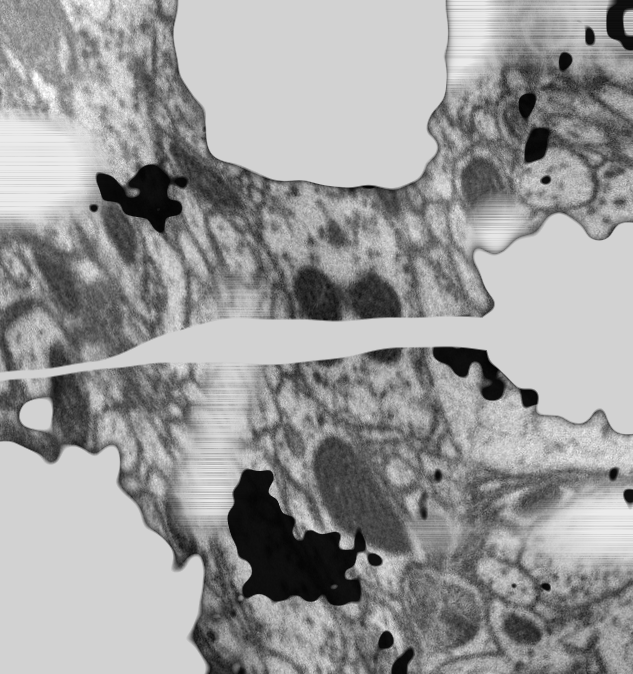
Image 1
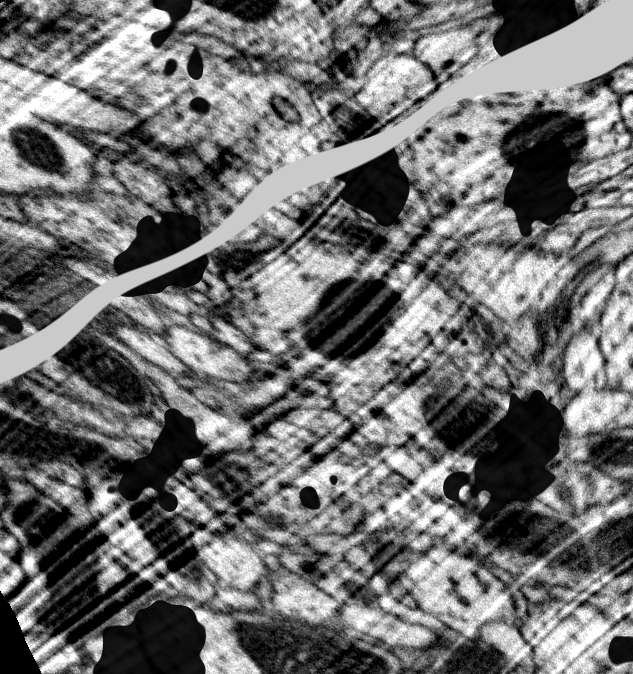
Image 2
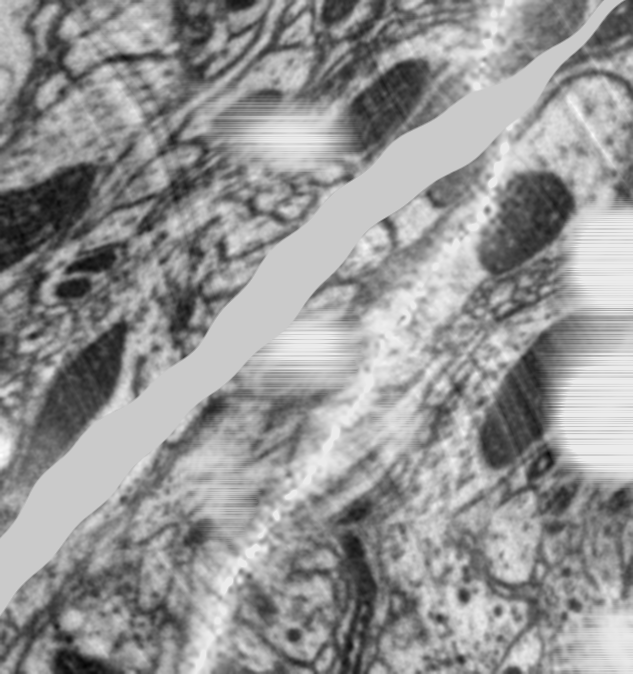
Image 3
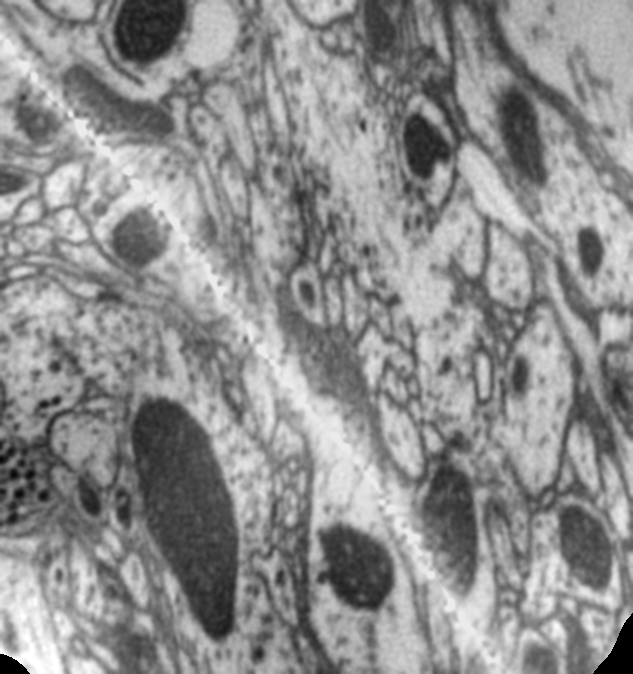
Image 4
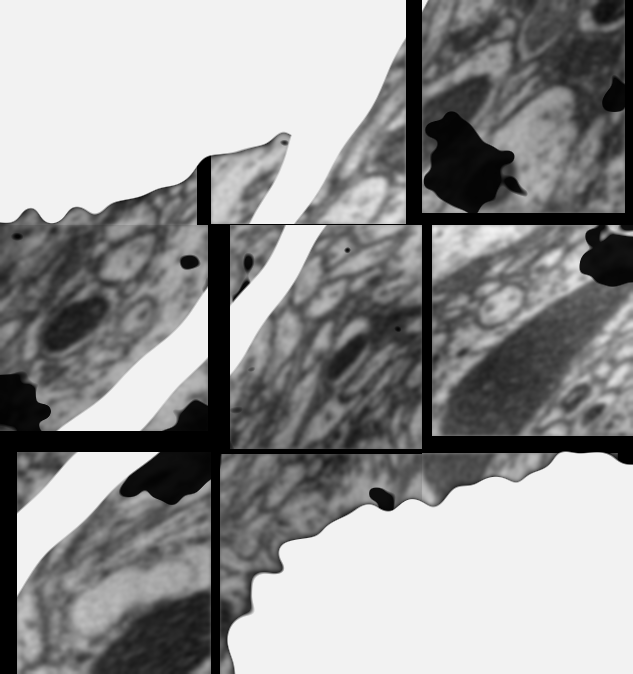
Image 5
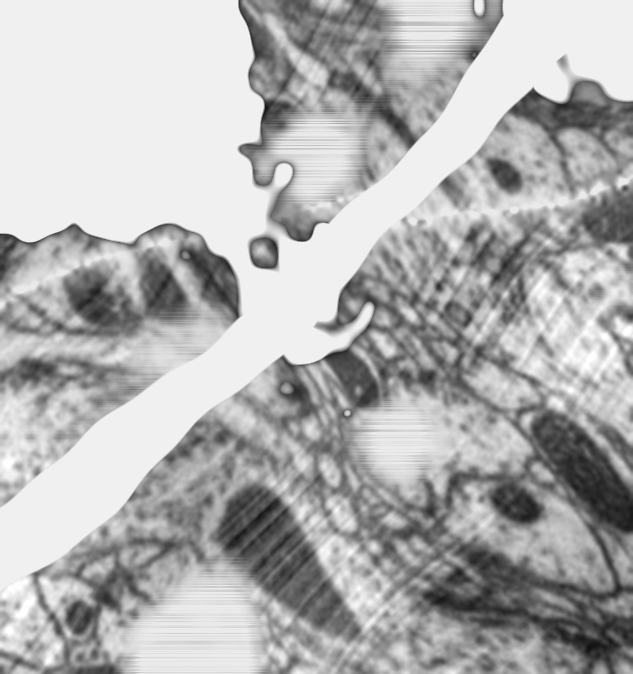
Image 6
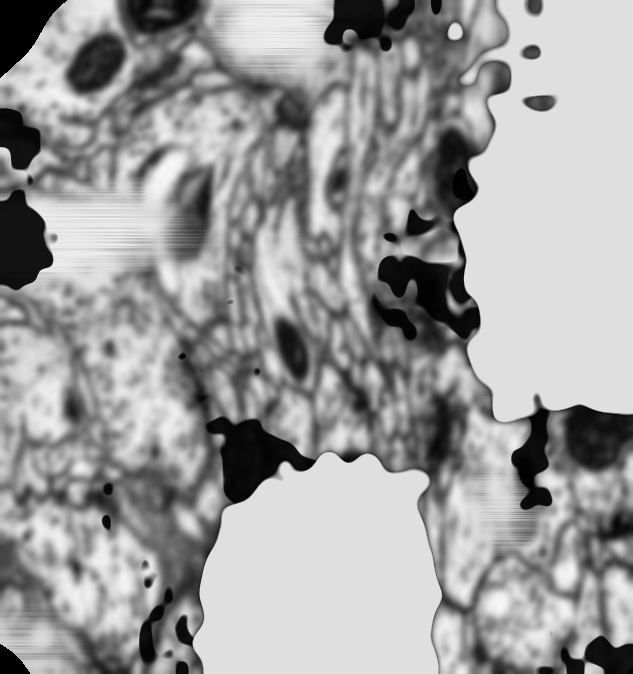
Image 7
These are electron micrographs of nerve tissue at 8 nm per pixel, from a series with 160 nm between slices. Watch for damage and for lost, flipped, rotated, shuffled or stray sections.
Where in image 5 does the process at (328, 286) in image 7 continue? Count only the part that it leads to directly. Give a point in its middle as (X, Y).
(307, 278)

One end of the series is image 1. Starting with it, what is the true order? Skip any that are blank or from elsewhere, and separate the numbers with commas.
1, 2, 3, 4, 5, 6, 7

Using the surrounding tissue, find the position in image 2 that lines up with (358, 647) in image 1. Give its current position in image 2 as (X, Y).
(523, 564)

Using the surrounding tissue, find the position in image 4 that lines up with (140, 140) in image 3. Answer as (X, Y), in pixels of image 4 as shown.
(563, 263)

